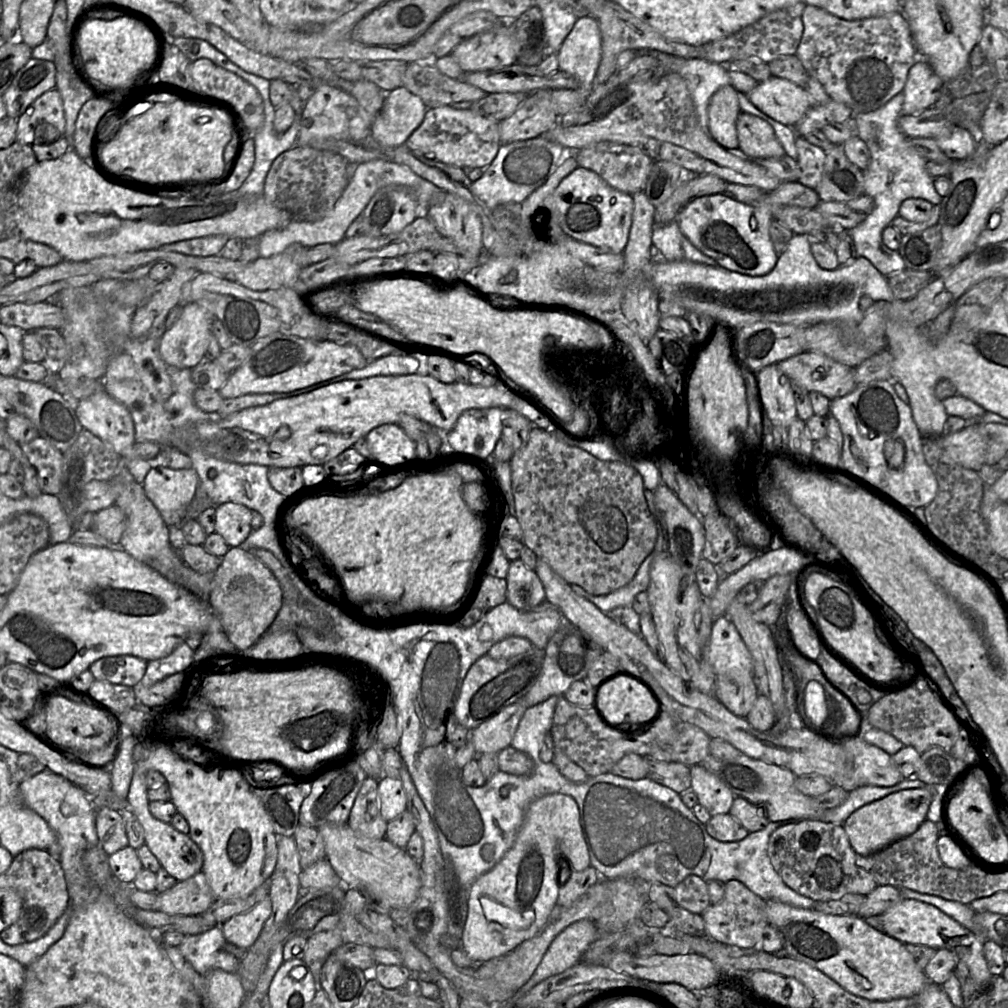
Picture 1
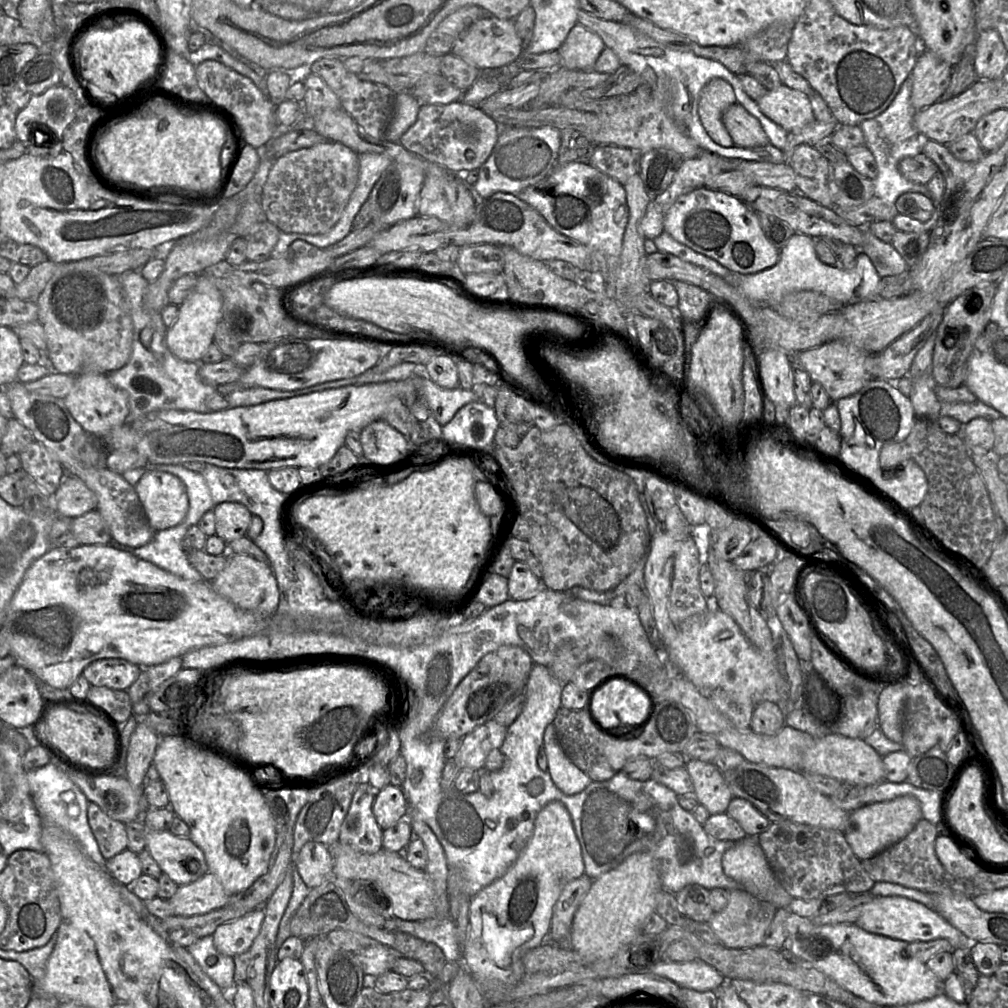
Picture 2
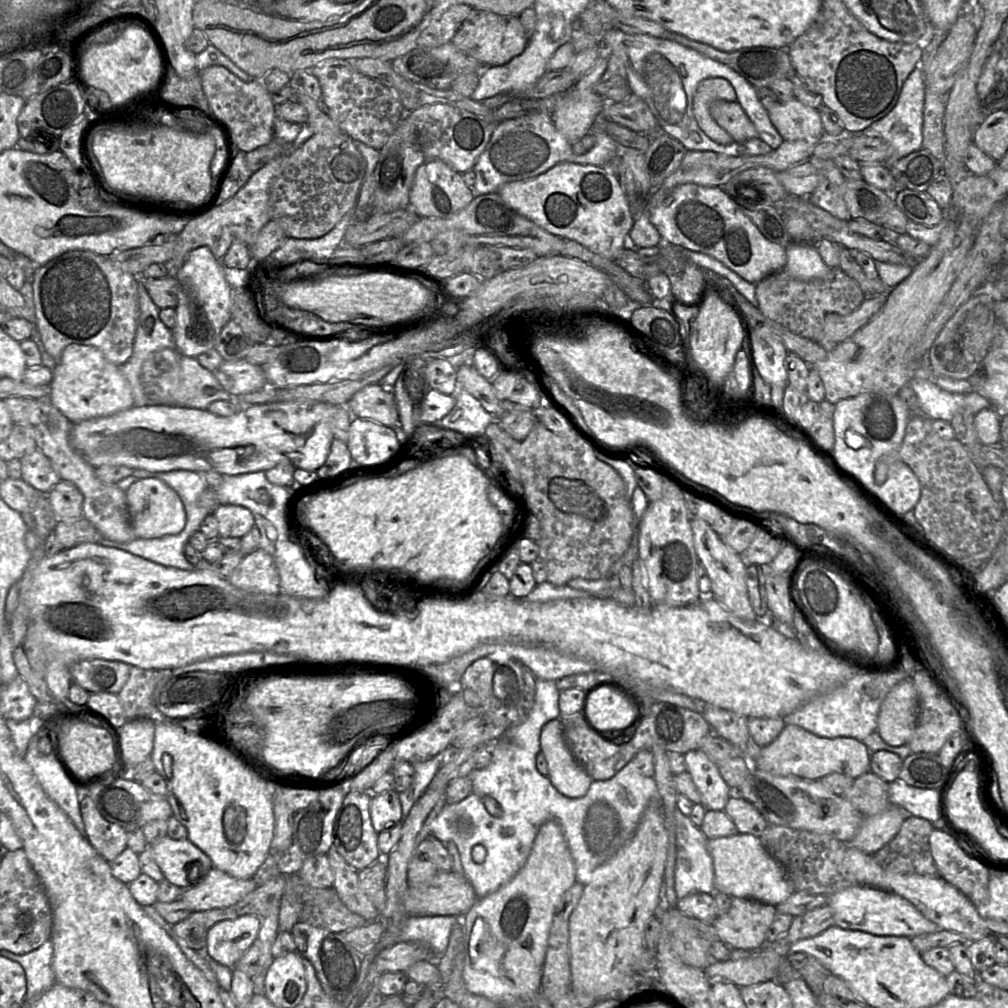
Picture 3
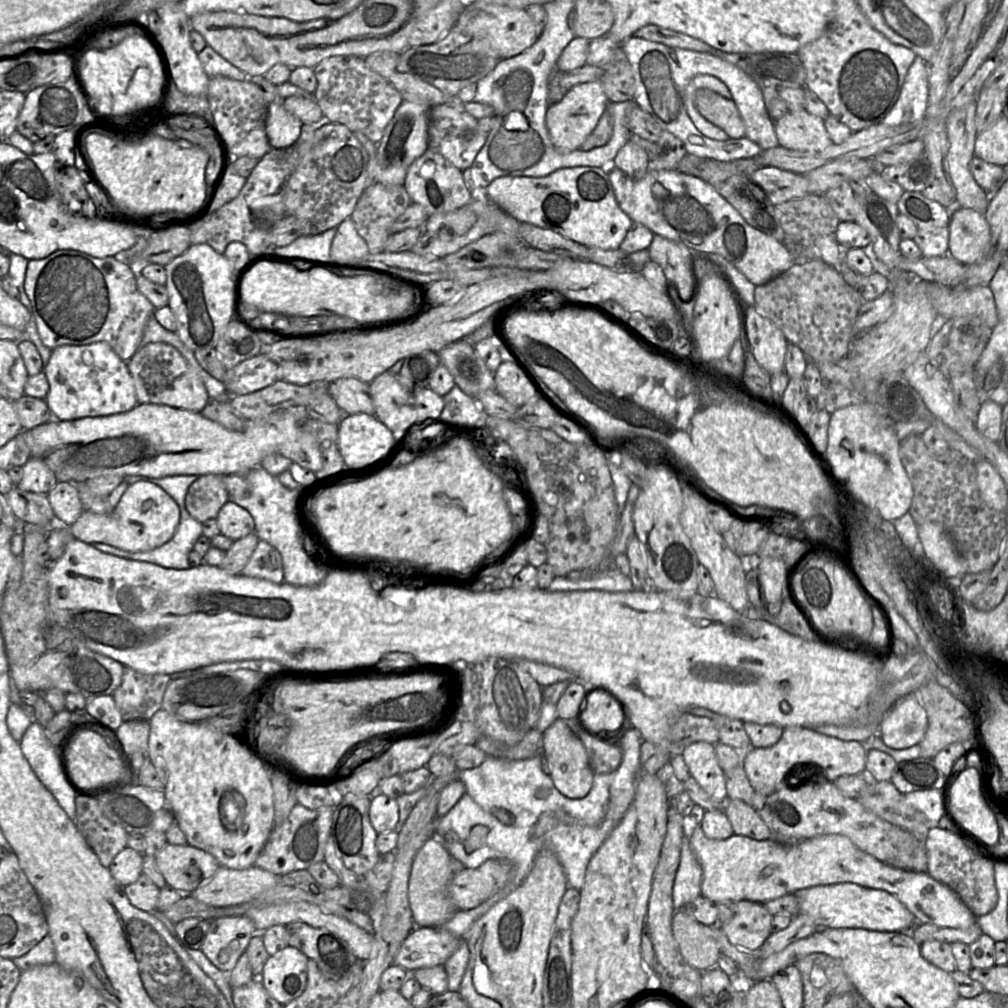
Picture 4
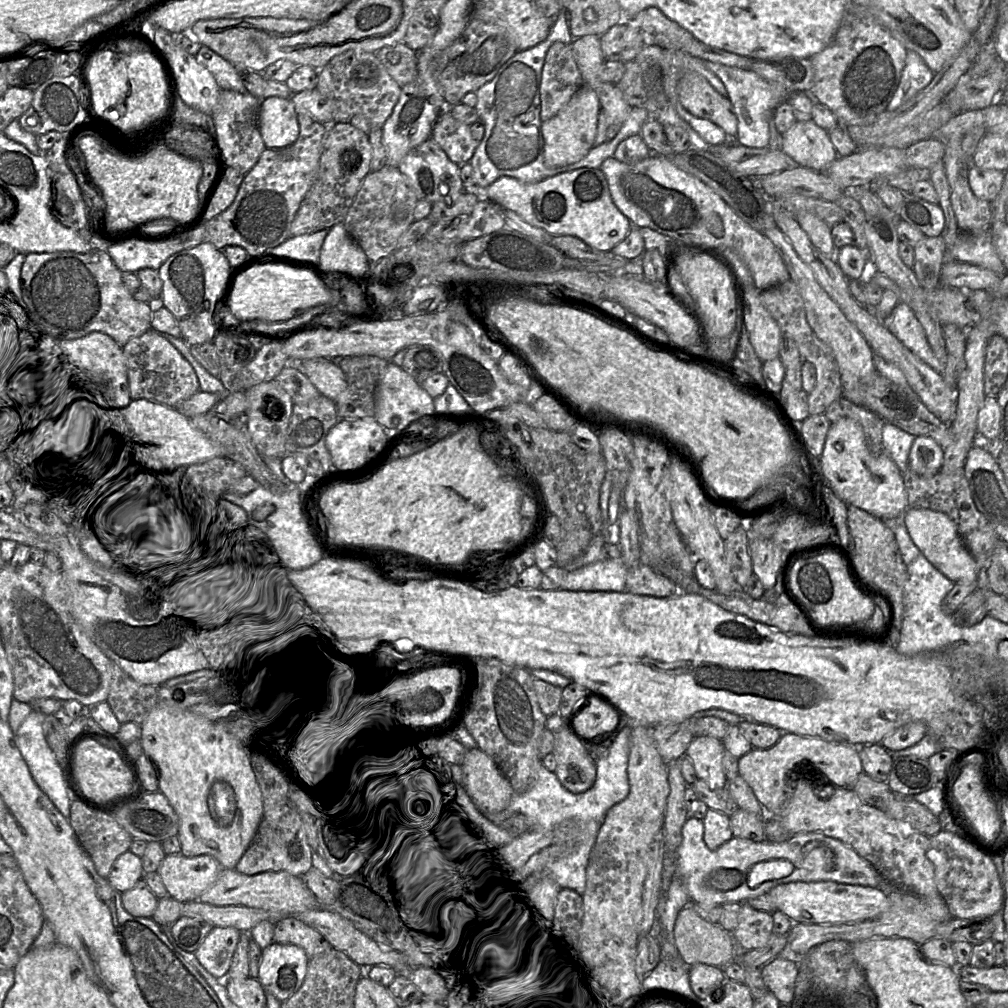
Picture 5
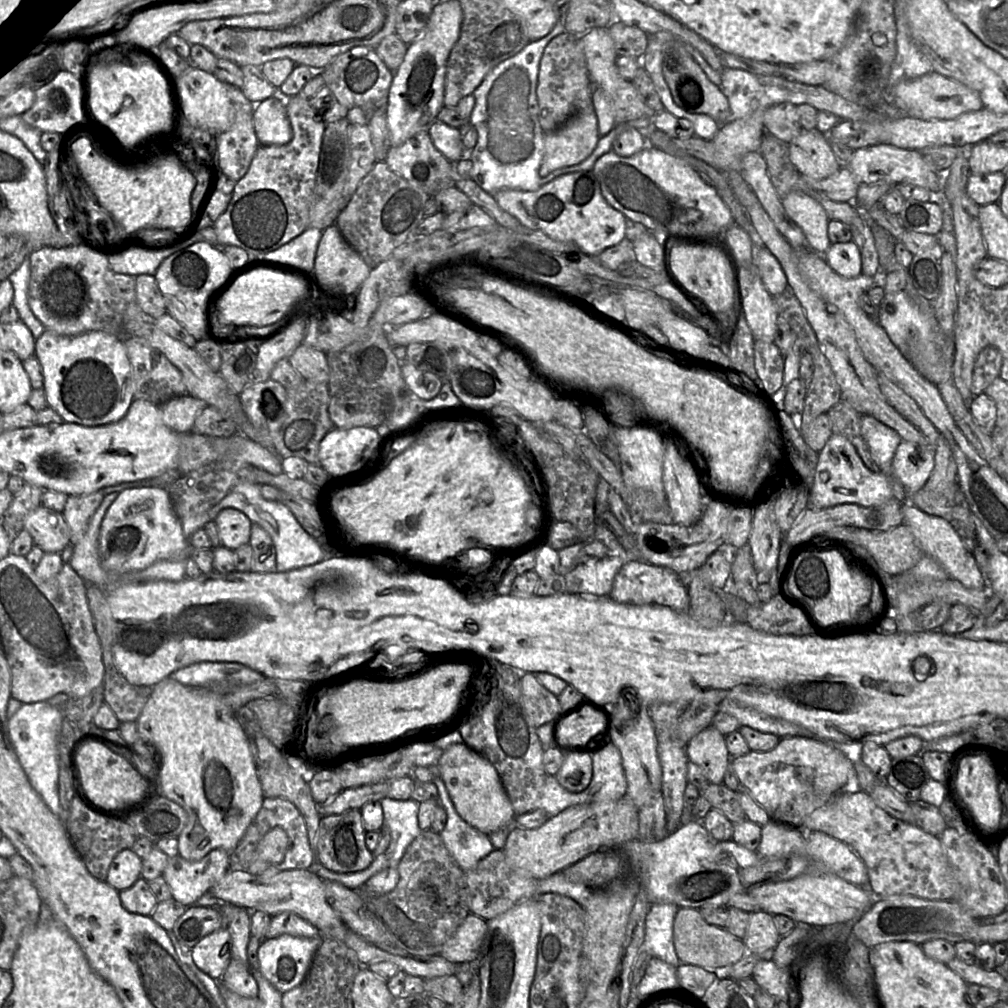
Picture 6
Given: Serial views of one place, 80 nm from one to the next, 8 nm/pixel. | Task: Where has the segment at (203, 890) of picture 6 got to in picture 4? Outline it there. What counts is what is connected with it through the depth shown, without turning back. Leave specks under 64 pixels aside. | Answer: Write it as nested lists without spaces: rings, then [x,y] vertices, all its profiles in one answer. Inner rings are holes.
[[[167,843],[155,860],[166,883],[183,894],[190,894],[220,867],[213,855],[189,844]]]

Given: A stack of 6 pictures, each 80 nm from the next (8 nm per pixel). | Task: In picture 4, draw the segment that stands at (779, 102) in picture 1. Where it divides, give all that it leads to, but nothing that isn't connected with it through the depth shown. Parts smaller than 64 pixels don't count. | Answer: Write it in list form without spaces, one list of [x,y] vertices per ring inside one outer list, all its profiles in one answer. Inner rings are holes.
[[[806,109],[788,112],[774,122],[779,146],[795,151],[820,151],[832,141],[824,120],[812,115]]]

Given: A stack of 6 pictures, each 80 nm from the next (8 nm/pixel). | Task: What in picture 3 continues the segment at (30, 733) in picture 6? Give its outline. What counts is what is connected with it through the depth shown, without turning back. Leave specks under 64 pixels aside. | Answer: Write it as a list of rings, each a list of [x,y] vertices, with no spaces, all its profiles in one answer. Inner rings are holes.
[[[39,733],[34,735],[30,741],[24,756],[25,761],[30,765],[35,773],[40,785],[46,794],[57,803],[57,805],[68,815],[78,831],[85,835],[85,826],[81,817],[79,802],[81,801],[82,792],[78,784],[65,772],[54,756],[50,753],[43,755],[38,750]]]

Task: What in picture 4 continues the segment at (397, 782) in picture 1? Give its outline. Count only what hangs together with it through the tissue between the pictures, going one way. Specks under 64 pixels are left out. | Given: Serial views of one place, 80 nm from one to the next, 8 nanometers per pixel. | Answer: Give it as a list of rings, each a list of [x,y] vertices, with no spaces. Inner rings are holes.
[[[378,790],[370,797],[370,822],[378,834],[397,830],[399,809],[396,799],[388,797]]]

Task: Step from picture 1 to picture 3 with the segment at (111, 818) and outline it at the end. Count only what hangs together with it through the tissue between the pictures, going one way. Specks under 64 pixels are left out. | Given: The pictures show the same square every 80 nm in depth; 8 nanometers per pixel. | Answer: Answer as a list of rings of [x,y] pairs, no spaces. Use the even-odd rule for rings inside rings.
[[[83,796],[79,807],[86,838],[106,861],[112,862],[127,847],[127,831],[106,820],[89,796]]]

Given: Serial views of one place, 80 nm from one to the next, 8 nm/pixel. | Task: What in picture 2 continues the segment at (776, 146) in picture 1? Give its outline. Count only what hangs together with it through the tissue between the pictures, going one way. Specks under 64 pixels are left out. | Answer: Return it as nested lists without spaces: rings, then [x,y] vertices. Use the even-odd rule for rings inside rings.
[[[739,102],[725,109],[722,121],[734,144],[739,147],[755,148],[769,144],[769,138],[760,121]]]

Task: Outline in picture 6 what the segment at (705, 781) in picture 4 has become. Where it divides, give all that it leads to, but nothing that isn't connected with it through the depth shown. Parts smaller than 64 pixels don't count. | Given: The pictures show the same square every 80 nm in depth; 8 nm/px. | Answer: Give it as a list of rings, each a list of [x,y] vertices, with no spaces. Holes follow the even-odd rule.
[[[712,725],[695,735],[686,744],[688,760],[698,765],[710,784],[722,784],[731,757],[725,736]]]

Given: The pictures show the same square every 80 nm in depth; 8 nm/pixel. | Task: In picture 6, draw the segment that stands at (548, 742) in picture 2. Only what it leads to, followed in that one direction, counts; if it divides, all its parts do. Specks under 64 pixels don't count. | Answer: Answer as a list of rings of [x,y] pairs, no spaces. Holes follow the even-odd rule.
[[[557,739],[553,746],[564,755],[560,770],[555,774],[557,782],[567,791],[578,793],[585,790],[592,779],[592,756],[573,746],[561,746]]]

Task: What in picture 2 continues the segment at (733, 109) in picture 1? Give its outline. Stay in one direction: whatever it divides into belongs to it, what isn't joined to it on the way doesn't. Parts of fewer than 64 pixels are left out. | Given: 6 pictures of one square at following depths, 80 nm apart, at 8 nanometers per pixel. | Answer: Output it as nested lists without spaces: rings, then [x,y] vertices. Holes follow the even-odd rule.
[[[712,79],[701,90],[698,105],[700,120],[710,137],[723,147],[735,145],[722,121],[725,109],[735,103],[737,98],[734,89],[724,79]]]

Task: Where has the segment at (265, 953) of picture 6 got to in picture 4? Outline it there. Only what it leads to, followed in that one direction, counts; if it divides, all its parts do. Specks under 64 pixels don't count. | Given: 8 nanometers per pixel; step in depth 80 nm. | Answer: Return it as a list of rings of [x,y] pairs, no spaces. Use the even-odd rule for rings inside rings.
[[[287,946],[268,957],[259,980],[270,996],[284,1006],[305,991],[308,961],[300,950]]]

